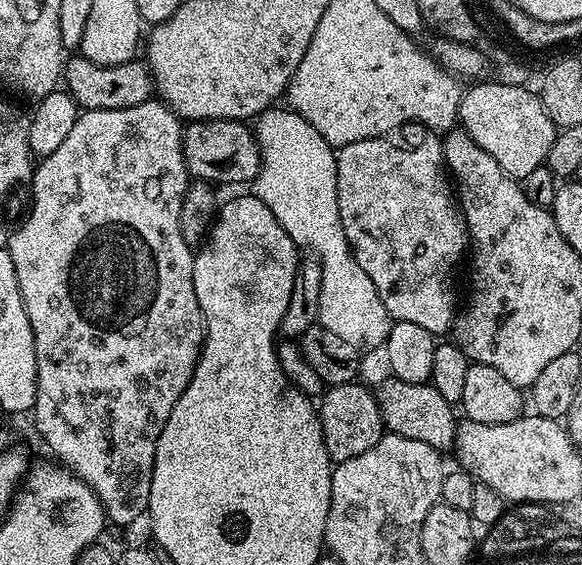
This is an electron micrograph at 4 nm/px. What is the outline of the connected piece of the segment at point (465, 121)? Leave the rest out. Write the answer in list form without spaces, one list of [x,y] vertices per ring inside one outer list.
[[[499,80],[488,81],[477,81],[469,85],[472,86],[469,90],[467,87],[461,93],[458,111],[459,125],[472,137],[474,144],[478,144],[478,148],[490,152],[490,156],[494,156],[494,160],[502,164],[502,168],[511,178],[517,180],[525,178],[529,172],[534,172],[534,168],[547,163],[550,144],[554,144],[558,127],[550,120],[550,116],[546,116],[546,108],[535,89],[527,86],[511,86]]]

